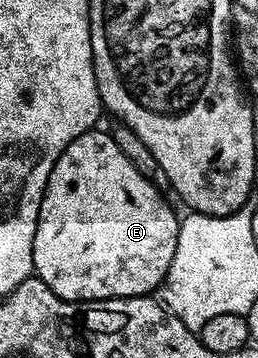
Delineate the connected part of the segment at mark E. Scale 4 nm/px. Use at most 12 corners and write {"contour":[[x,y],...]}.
{"contour":[[93,127],[58,155],[32,268],[67,301],[146,297],[181,223]]}

